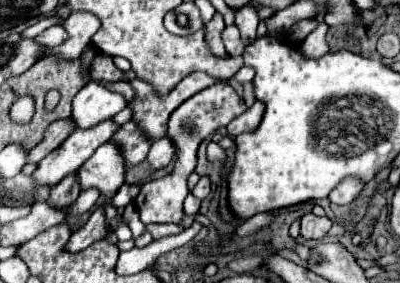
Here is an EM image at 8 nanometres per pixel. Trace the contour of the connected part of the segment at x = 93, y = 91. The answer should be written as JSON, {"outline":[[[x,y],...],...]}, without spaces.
{"outline":[[[88,83],[72,101],[70,121],[74,129],[88,129],[108,117],[114,117],[124,109],[124,105],[126,99],[120,93],[114,93],[96,83]]]}

